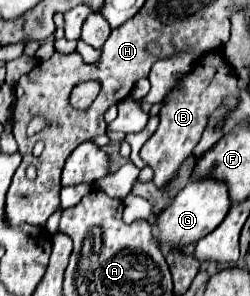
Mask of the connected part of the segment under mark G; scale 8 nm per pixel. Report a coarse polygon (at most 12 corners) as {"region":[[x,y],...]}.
{"region":[[192,178],[158,214],[164,252],[210,234],[228,214],[226,184]]}

